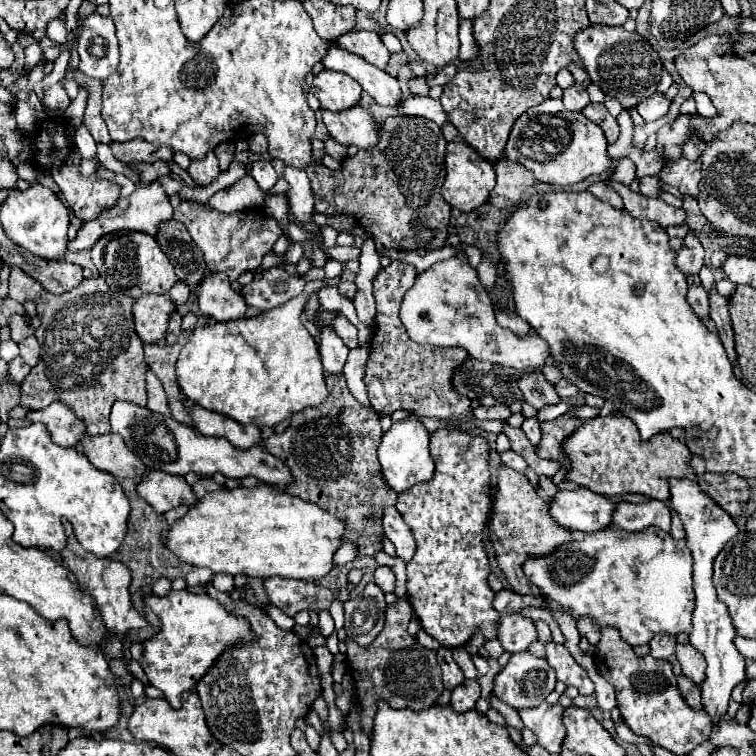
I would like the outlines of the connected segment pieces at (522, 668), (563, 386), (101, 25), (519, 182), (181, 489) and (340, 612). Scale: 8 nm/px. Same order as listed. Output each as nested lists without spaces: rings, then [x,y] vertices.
[[[529,652],[513,654],[493,680],[493,694],[515,710],[539,706],[555,690],[555,670]]]
[[[561,380],[559,384],[555,384],[555,390],[557,390],[557,394],[559,394],[559,398],[571,398],[571,396],[575,396],[579,390],[577,390],[577,386],[575,384],[571,384],[569,380]]]
[[[97,12],[91,14],[85,20],[85,26],[81,28],[77,50],[79,50],[79,58],[81,58],[79,70],[85,76],[95,78],[95,80],[109,78],[117,70],[117,66],[119,66],[119,42],[117,42],[117,36],[115,36],[115,24],[113,24],[113,20],[109,16],[103,18]]]
[[[501,158],[495,166],[497,172],[497,184],[489,196],[489,202],[497,208],[513,208],[525,190],[535,184],[535,176],[517,162],[507,162],[507,158]]]
[[[151,470],[149,476],[139,484],[139,494],[143,494],[143,498],[159,514],[165,514],[177,506],[197,504],[197,496],[183,476],[165,474],[159,470]]]
[[[335,600],[329,608],[329,612],[334,620],[335,631],[340,630],[344,626],[345,621],[343,603]]]

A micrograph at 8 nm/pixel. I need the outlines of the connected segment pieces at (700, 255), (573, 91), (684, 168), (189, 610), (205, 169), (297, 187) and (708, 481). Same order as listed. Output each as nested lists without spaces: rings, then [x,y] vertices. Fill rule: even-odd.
[[[689,232],[683,240],[683,248],[677,252],[677,266],[681,268],[683,274],[697,274],[703,266],[703,258],[705,258],[705,250],[699,242],[699,238],[695,236],[695,232]]]
[[[575,84],[563,92],[563,104],[571,112],[581,112],[589,104],[589,94],[581,84]]]
[[[681,156],[677,162],[667,162],[657,178],[669,186],[679,188],[683,194],[697,198],[701,180],[701,160],[687,160]]]
[[[171,590],[163,598],[159,598],[159,596],[145,598],[145,604],[159,616],[163,628],[159,634],[155,634],[151,640],[147,640],[143,644],[143,658],[139,662],[141,662],[149,682],[165,694],[167,702],[173,708],[181,708],[181,694],[187,690],[193,690],[197,686],[197,682],[207,674],[207,670],[223,654],[223,650],[227,650],[229,646],[235,646],[235,644],[255,642],[255,634],[251,630],[249,620],[245,616],[237,616],[237,614],[225,610],[225,606],[221,606],[217,600],[209,598],[207,594],[191,594],[187,590],[179,590],[179,592]]]
[[[211,150],[211,152],[207,152],[207,154],[205,154],[205,158],[203,158],[203,160],[193,160],[187,172],[191,174],[191,178],[193,178],[197,184],[205,186],[205,184],[213,182],[213,180],[219,176],[219,172],[221,172],[221,170],[219,170],[217,156],[215,156],[215,154],[213,154],[213,150]]]
[[[285,166],[285,180],[291,184],[289,190],[289,202],[291,202],[291,210],[295,214],[295,218],[303,224],[311,220],[313,214],[313,192],[309,186],[309,178],[305,172],[295,170],[293,166]]]
[[[703,474],[697,482],[701,490],[709,494],[733,518],[743,516],[743,506],[751,498],[747,480],[739,478],[737,474]]]

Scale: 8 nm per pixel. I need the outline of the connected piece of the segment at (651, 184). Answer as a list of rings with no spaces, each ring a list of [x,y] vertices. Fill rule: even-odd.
[[[641,178],[639,180],[639,192],[647,198],[659,198],[659,194],[663,192],[661,184],[657,178]]]

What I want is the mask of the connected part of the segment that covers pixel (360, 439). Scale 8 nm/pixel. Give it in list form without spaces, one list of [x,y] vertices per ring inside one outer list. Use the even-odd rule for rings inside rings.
[[[323,372],[323,376],[329,388],[327,400],[297,412],[291,418],[291,426],[283,434],[269,436],[263,448],[283,458],[293,472],[295,486],[283,490],[339,516],[347,526],[347,538],[343,540],[357,542],[359,556],[373,556],[383,550],[383,508],[395,506],[397,502],[397,492],[387,490],[375,454],[383,430],[379,416],[351,396],[343,374]]]

